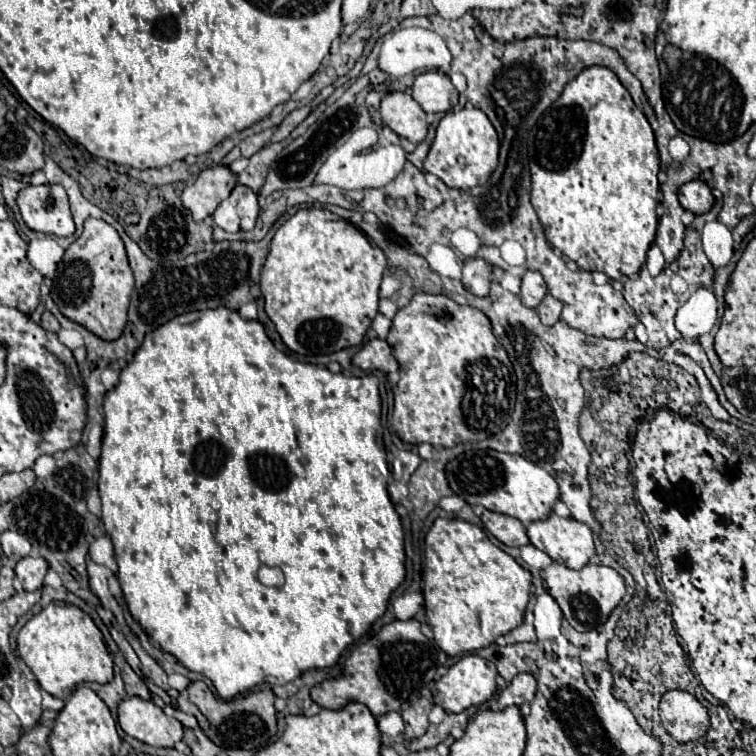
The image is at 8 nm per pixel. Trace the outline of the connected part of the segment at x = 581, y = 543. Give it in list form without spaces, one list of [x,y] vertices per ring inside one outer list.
[[[553,512],[545,520],[531,522],[527,536],[535,548],[573,570],[583,568],[595,554],[591,528],[575,518],[561,518]]]

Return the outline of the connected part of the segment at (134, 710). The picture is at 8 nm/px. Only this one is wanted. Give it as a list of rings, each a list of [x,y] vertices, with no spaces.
[[[139,696],[123,698],[117,708],[117,720],[125,734],[157,748],[171,748],[183,736],[183,726],[173,716],[167,716],[153,700]]]

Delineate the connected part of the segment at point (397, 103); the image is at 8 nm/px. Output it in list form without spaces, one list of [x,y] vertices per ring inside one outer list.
[[[387,92],[381,100],[381,118],[385,126],[413,144],[427,136],[425,112],[409,92]]]

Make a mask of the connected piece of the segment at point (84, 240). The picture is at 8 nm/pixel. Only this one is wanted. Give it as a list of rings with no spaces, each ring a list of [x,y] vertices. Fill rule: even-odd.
[[[87,218],[83,234],[65,250],[61,270],[57,272],[57,280],[51,288],[53,302],[69,320],[85,326],[103,340],[115,340],[125,328],[131,292],[133,272],[129,268],[121,236],[107,222]]]

